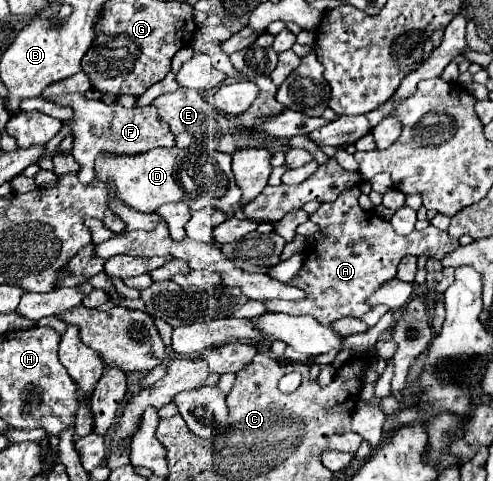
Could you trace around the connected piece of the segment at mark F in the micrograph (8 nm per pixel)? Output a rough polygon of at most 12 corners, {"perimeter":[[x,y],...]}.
{"perimeter":[[80,93],[50,97],[74,111],[80,181],[100,151],[136,155],[172,147],[156,109],[106,105]]}

